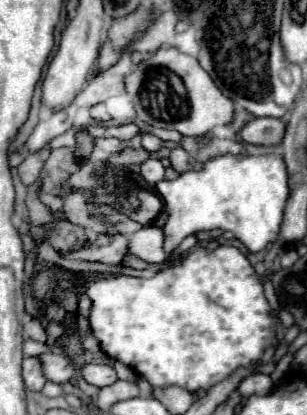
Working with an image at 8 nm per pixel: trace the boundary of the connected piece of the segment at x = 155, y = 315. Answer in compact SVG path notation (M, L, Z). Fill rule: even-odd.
M220 246L212 252L194 248L178 266L166 268L152 278L102 278L98 286L88 286L86 294L92 300L88 316L90 330L98 338L104 354L128 364L158 388L178 384L188 392L196 392L198 388L208 390L238 366L256 362L274 342L276 320L270 314L262 284L248 258L234 246Z

